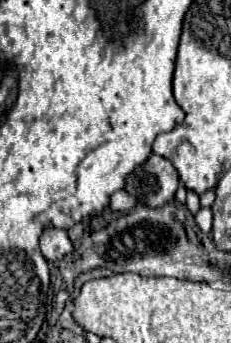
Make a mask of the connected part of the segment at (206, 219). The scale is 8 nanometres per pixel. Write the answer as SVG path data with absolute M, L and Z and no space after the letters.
M199 209L199 213L195 215L195 221L197 221L197 225L199 225L199 229L203 233L209 233L211 231L211 223L213 223L211 209Z

